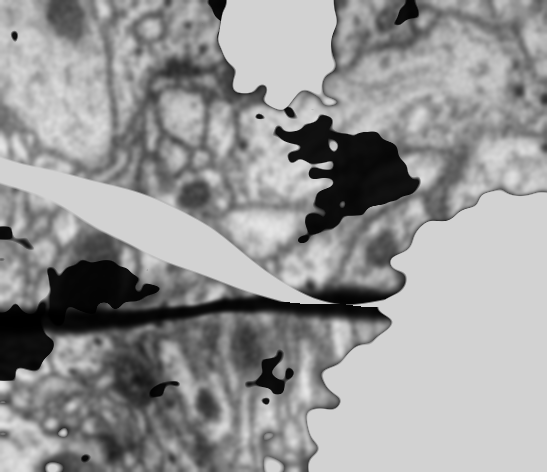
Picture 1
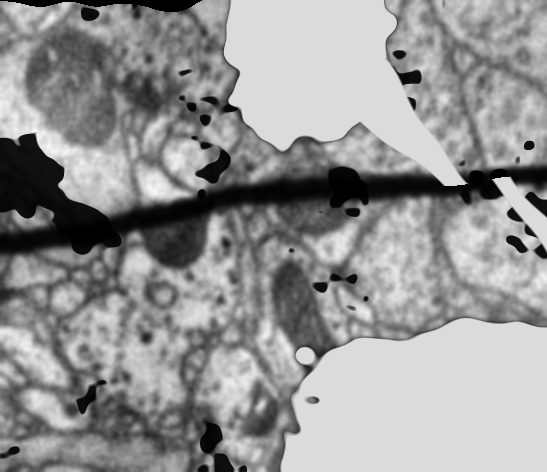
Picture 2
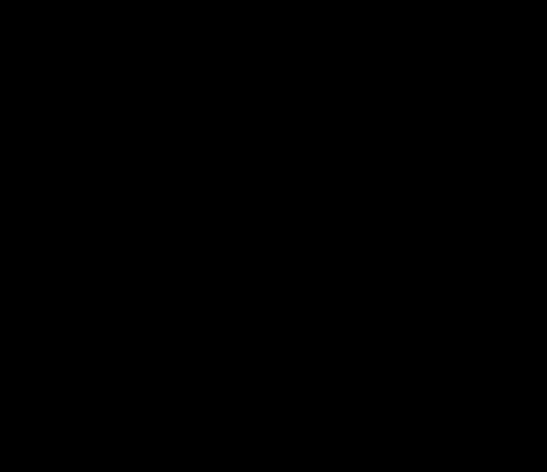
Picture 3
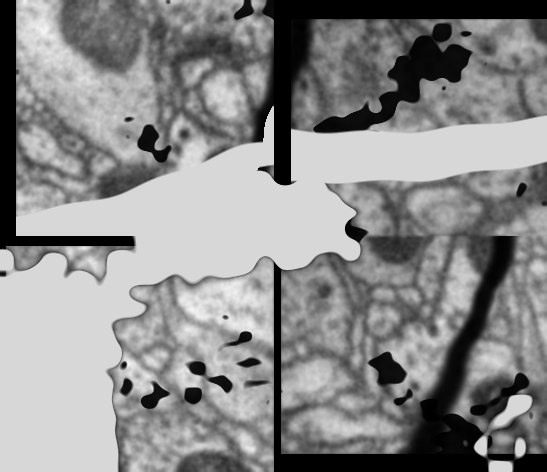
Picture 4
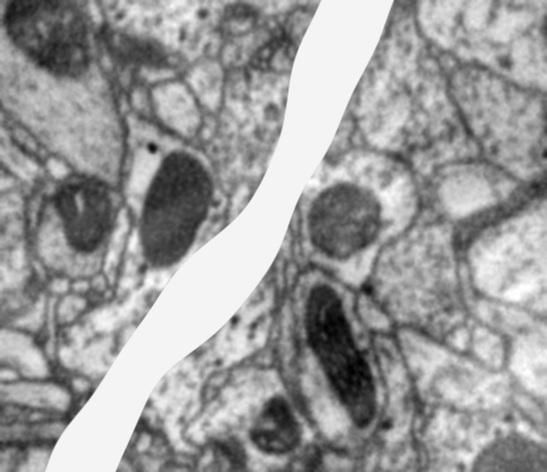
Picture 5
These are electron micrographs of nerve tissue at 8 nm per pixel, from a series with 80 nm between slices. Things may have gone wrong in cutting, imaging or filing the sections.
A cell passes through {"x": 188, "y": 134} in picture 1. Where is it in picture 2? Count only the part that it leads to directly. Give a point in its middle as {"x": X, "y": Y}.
{"x": 186, "y": 158}

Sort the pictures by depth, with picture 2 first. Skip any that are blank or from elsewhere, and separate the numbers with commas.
2, 5, 4, 1

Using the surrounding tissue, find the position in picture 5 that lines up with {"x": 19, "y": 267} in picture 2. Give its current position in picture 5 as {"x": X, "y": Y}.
{"x": 29, "y": 281}

